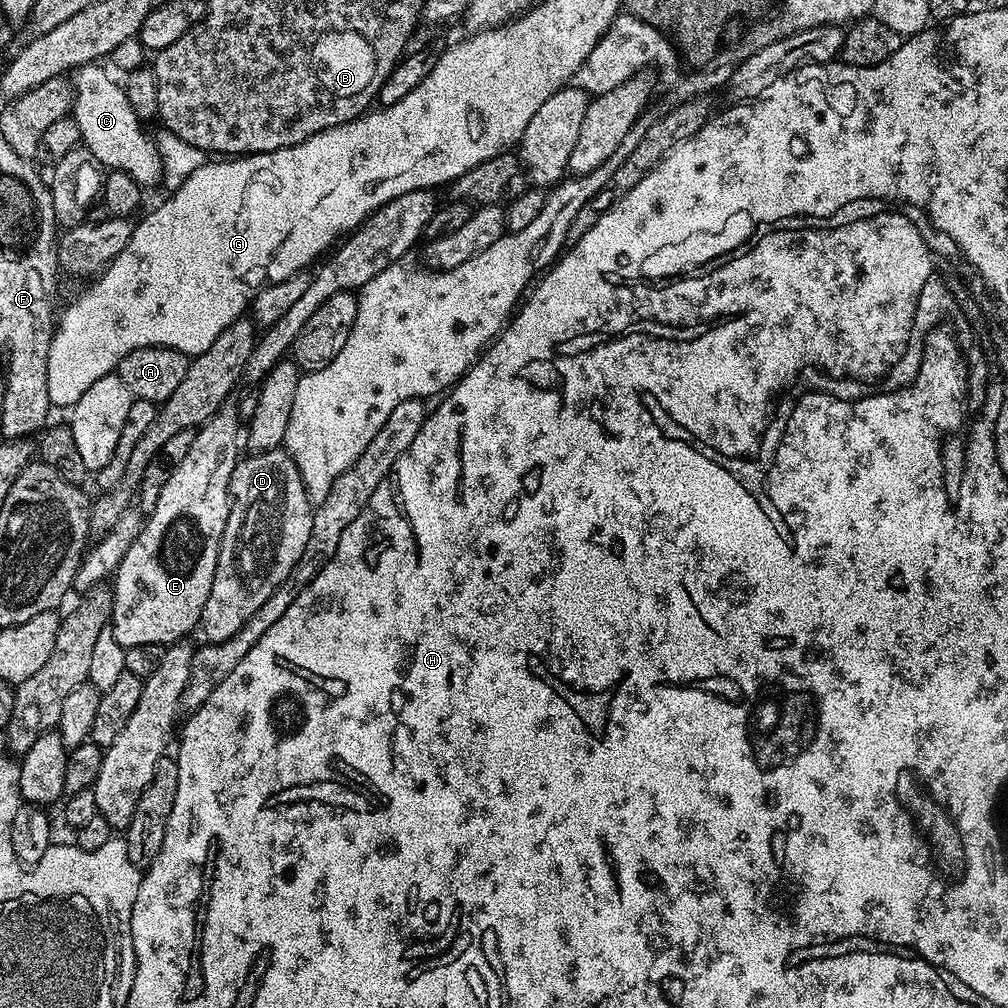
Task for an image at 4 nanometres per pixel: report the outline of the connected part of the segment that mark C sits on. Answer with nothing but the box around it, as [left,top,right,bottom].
[71,63,162,186]

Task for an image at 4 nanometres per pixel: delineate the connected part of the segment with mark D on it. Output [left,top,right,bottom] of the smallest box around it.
[199,447,314,644]

